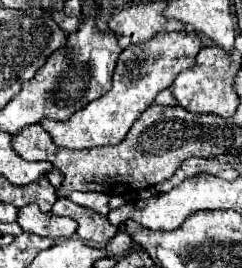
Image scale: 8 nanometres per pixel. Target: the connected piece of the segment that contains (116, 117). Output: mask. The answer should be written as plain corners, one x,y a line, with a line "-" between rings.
170,32
158,34
158,38
134,46
130,44
118,58
118,66
114,70
112,88
104,96
92,100
86,108
78,110
70,120
42,120
40,126
52,136
56,146
78,150
78,148
94,148
94,146
110,146
120,144
134,120
154,102
156,94
164,88
170,88
176,74
194,66
196,54
200,52
200,38
196,34
186,32

